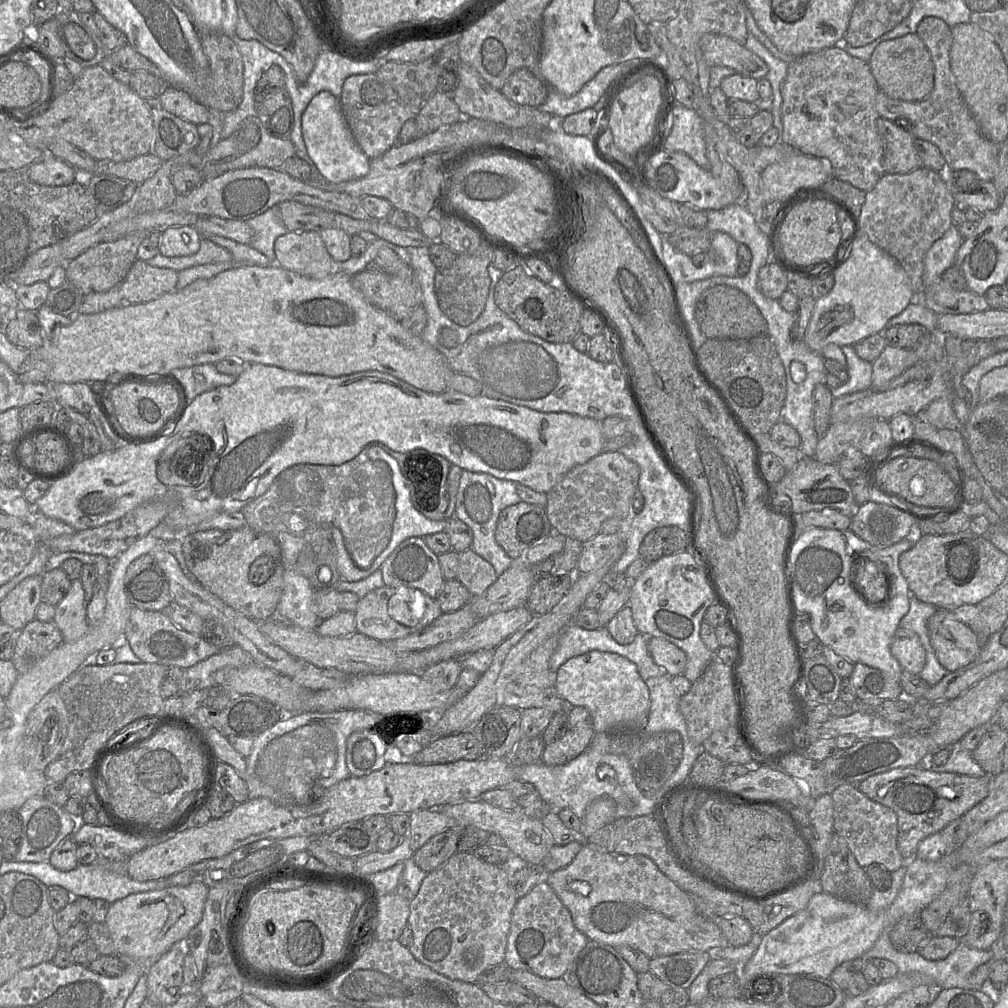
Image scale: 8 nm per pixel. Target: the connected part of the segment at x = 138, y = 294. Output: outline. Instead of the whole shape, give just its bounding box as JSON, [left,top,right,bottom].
[120,259,177,304]

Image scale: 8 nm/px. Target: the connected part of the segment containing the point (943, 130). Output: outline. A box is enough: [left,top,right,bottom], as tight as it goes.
[875,16,1000,181]

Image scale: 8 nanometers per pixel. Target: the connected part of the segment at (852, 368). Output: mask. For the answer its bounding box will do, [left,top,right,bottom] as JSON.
[830,345,872,398]

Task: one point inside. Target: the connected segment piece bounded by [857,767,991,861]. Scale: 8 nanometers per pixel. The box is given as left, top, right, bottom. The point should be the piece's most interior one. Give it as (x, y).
(925, 802)

